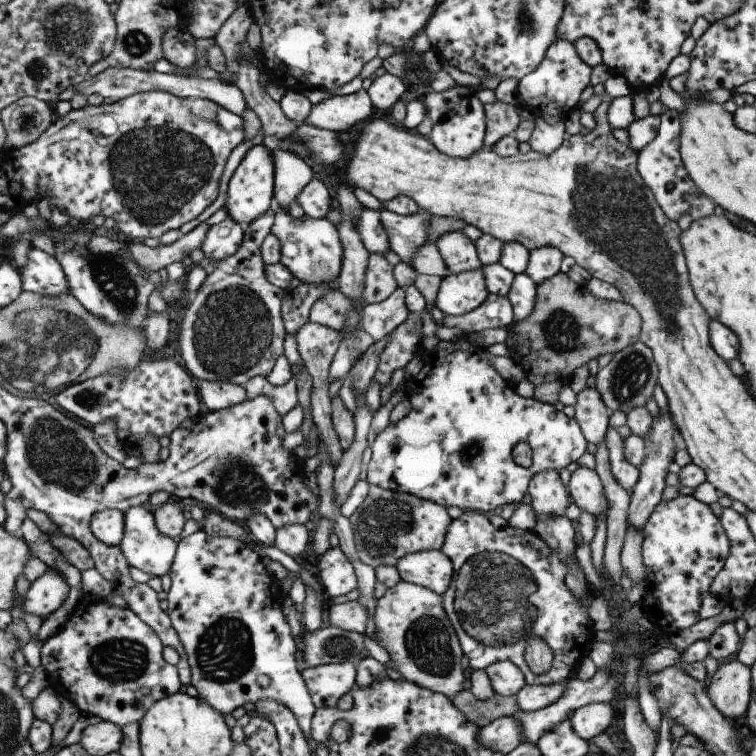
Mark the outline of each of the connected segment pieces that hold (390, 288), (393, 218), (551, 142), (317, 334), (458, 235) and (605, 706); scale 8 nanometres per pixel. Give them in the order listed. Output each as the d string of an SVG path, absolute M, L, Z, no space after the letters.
M369 254L366 284L362 292L362 300L366 305L386 300L397 289L398 283L392 271L393 266L383 254Z
M390 210L379 211L380 222L388 234L388 242L400 260L410 266L410 260L414 252L428 244L426 232L428 232L428 213L416 212L412 215L399 215Z
M544 114L542 118L535 117L534 121L536 127L531 134L529 144L532 150L550 156L554 150L560 148L565 137L568 136L564 121L550 114Z
M309 320L300 330L297 330L295 339L297 344L296 348L298 348L298 354L300 354L300 358L302 358L305 371L312 376L311 407L313 424L320 430L320 440L322 440L322 446L328 450L328 458L330 458L332 466L337 467L340 458L342 458L343 448L340 446L340 442L338 442L338 435L334 430L334 426L332 426L332 418L330 418L331 398L328 396L328 387L330 384L330 382L328 382L328 376L330 376L328 369L340 346L341 336L336 330Z
M462 231L442 234L436 240L435 245L438 247L449 274L476 270L483 265L478 258L474 241Z
M590 703L574 711L570 724L580 738L589 741L590 738L606 732L611 724L614 725L617 715L617 710L612 708L611 703Z

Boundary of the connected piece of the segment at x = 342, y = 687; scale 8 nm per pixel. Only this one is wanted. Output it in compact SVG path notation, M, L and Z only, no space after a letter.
M352 662L328 663L317 667L302 667L302 678L316 709L334 708L338 700L356 685L357 668Z

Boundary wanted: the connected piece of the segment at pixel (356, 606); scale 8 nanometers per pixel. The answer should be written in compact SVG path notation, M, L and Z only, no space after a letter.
M356 599L331 606L326 611L327 624L342 630L364 633L368 624L368 610Z

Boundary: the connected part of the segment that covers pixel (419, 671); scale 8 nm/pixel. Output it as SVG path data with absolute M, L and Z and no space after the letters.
M398 582L396 586L387 588L384 596L378 599L374 610L374 626L376 626L376 642L388 652L392 662L391 668L399 672L405 680L436 693L445 694L448 698L454 698L467 688L467 673L461 666L463 650L444 610L442 595L414 583Z

